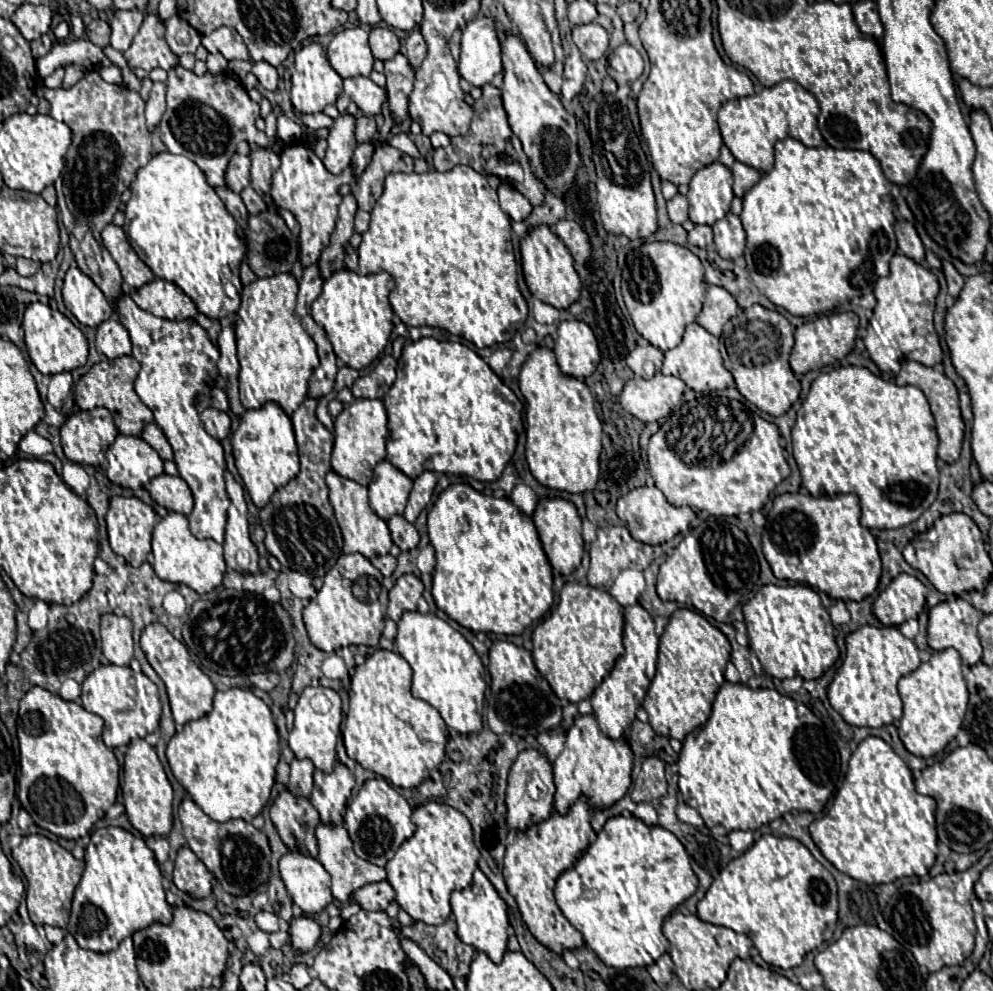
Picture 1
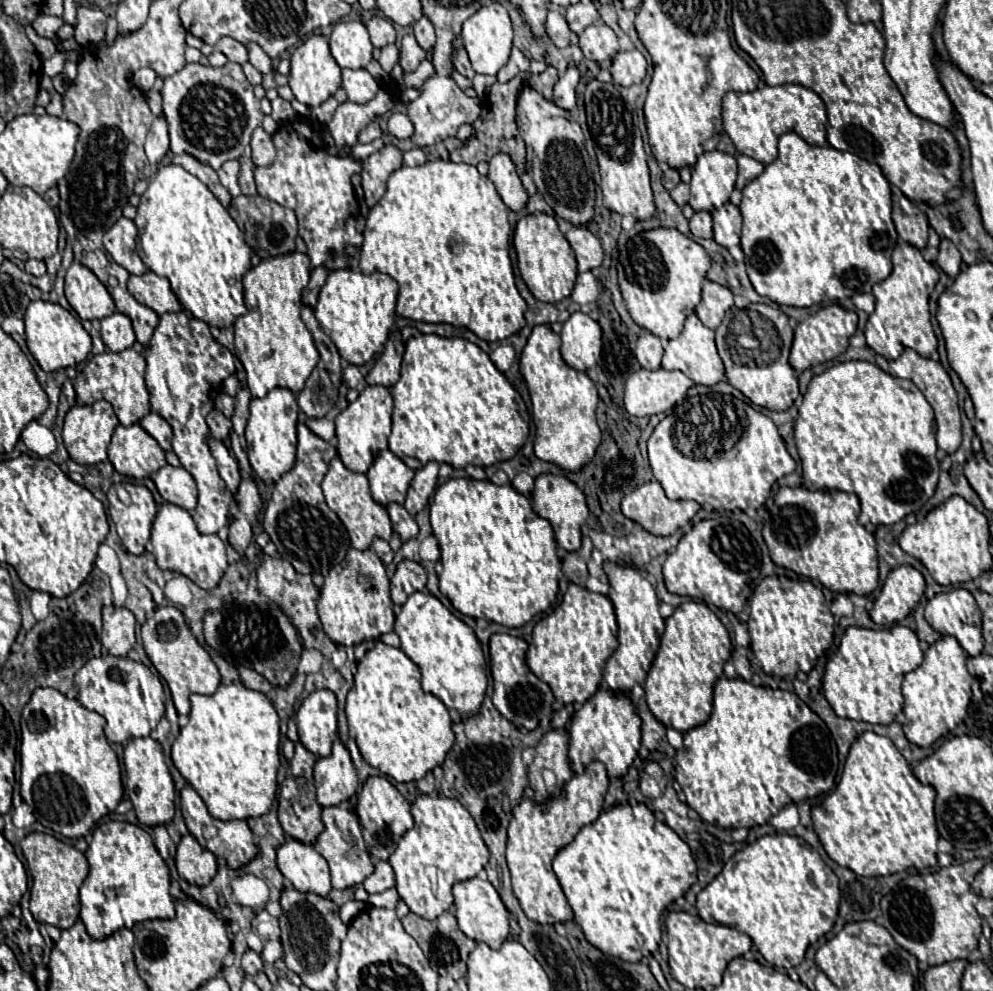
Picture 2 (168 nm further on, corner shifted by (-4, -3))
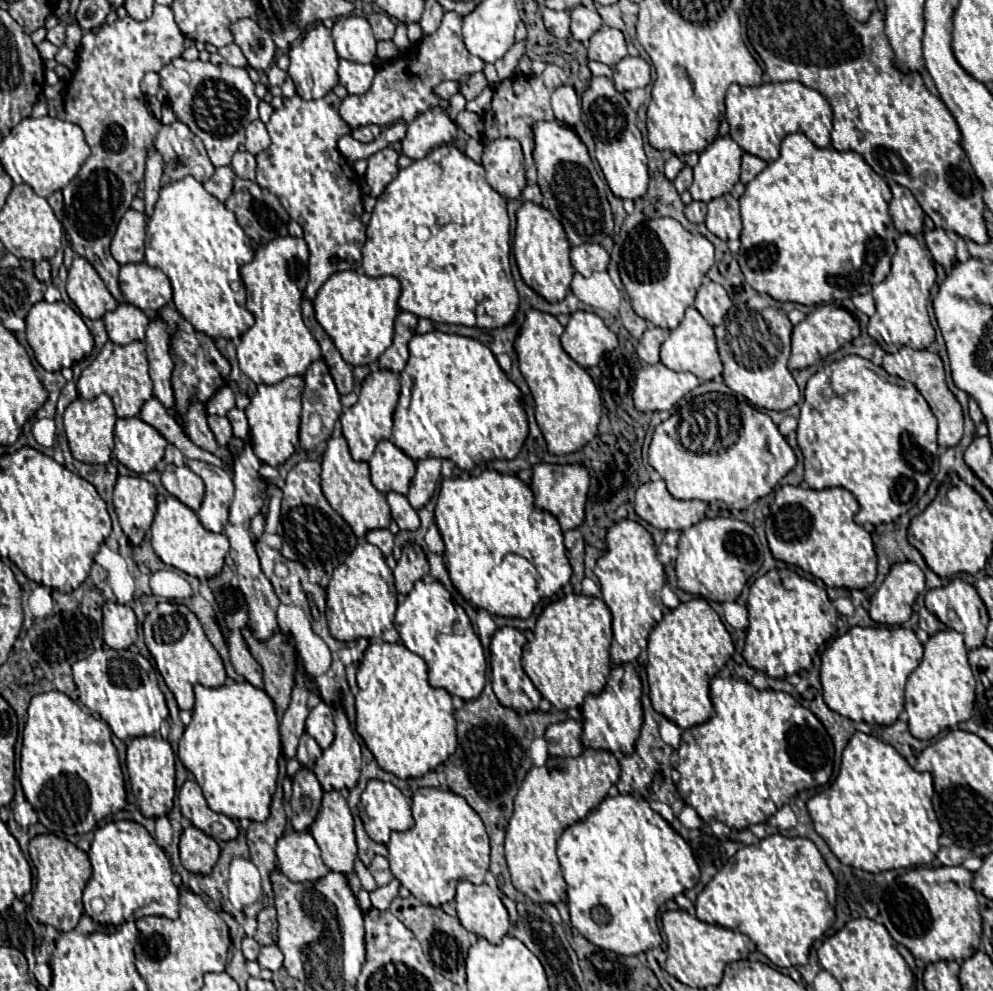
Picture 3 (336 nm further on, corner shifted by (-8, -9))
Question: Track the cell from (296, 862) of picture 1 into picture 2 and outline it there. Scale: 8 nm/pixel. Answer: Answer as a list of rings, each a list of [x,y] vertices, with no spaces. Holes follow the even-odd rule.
[[[286,839],[278,849],[278,869],[280,873],[298,889],[298,891],[314,891],[318,895],[328,895],[330,871],[326,867],[326,859],[312,845],[304,845],[296,839]]]

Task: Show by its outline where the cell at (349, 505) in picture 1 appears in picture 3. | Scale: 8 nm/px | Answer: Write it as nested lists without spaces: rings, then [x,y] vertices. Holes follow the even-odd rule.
[[[330,437],[326,453],[322,457],[322,491],[332,505],[332,509],[352,527],[358,539],[366,537],[366,533],[374,529],[388,529],[392,517],[390,507],[386,505],[386,495],[380,493],[372,481],[368,463],[354,461],[344,437]]]

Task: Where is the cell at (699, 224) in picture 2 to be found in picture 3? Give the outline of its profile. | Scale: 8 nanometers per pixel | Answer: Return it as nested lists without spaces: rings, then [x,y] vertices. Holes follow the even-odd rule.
[[[692,201],[692,203],[686,207],[686,217],[688,217],[690,223],[704,223],[704,221],[706,221],[706,203]]]

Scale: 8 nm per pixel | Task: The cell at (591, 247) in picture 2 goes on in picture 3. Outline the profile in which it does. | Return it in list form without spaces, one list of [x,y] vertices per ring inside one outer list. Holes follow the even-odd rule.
[[[576,245],[572,247],[572,265],[584,277],[590,277],[594,271],[606,271],[608,267],[608,253],[600,245]]]

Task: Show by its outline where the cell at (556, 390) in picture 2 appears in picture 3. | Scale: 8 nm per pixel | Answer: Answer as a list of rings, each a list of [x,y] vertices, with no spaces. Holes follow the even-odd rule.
[[[532,309],[526,313],[526,321],[514,345],[520,371],[534,395],[538,427],[546,439],[548,453],[552,455],[568,455],[588,445],[598,433],[598,423],[602,415],[600,391],[594,385],[592,377],[586,373],[586,369],[572,361],[562,349],[562,333],[564,327],[558,323],[556,317]]]

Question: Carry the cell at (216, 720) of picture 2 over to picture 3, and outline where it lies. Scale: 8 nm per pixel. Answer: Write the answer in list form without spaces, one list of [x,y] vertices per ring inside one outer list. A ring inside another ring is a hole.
[[[230,683],[218,689],[194,685],[194,695],[196,705],[192,711],[192,721],[178,743],[178,757],[182,765],[188,773],[194,775],[212,811],[222,813],[232,821],[266,821],[266,817],[270,817],[270,797],[276,791],[278,757],[282,749],[278,731],[280,723],[276,717],[274,701],[266,695],[264,689],[256,689],[250,683]]]

